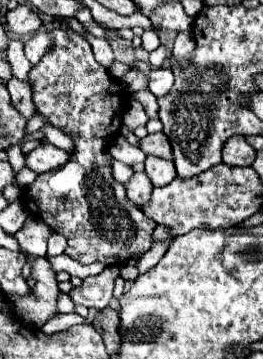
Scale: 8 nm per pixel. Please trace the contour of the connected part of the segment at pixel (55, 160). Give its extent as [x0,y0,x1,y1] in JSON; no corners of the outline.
[25,141,69,173]

